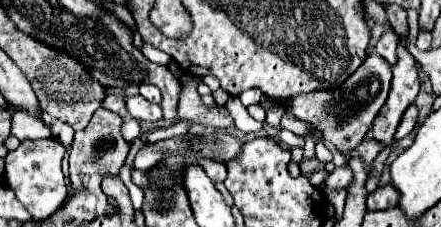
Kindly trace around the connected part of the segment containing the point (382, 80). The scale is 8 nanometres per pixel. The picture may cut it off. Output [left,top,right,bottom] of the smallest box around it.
[283,57,391,151]

